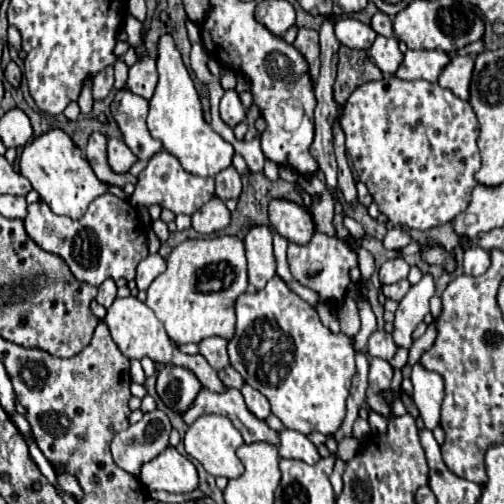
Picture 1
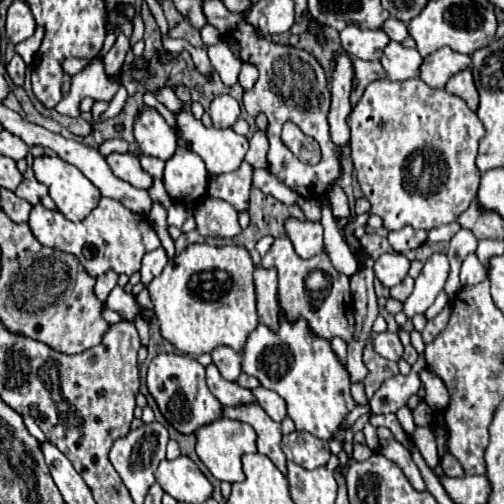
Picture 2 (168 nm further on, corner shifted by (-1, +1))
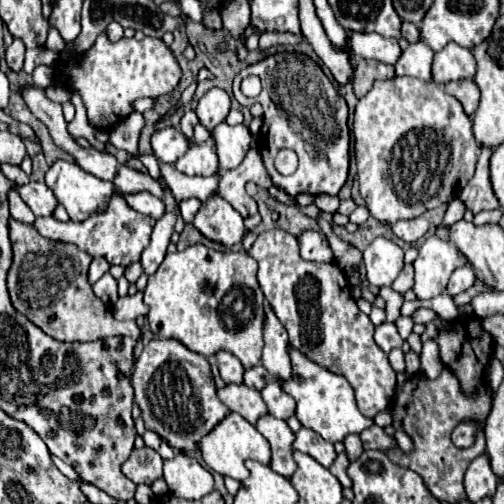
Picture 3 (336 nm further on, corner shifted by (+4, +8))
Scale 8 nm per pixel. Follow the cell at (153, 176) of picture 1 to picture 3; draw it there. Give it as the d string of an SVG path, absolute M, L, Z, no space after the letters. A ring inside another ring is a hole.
M212 136L202 144L194 144L174 166L178 172L186 176L218 174L218 160L216 160L216 148L212 144Z

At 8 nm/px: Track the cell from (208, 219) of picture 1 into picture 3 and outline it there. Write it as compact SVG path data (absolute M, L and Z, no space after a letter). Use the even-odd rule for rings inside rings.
M220 196L208 198L208 200L202 204L202 208L198 210L198 214L196 214L196 218L194 218L192 224L194 224L208 240L220 242L222 246L234 246L234 244L238 244L238 242L242 240L244 232L246 232L242 216L240 216L224 198L220 198Z

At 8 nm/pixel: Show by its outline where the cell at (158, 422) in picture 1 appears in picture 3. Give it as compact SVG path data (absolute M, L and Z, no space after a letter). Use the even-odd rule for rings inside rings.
M142 448L132 450L130 460L124 462L122 472L134 482L134 484L152 484L154 480L162 478L162 458L156 450Z

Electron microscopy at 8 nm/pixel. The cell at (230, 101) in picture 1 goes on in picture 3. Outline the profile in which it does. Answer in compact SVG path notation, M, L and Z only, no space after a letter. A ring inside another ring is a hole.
M212 88L208 90L196 106L196 114L200 118L200 124L210 132L212 128L216 128L216 124L224 122L230 110L230 98L224 90L220 88Z

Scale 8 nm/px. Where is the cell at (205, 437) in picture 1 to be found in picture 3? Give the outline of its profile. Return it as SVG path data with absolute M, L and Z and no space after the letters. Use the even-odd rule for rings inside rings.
M228 414L218 426L214 426L214 430L204 436L204 440L200 442L200 452L204 462L216 470L222 476L230 476L234 480L244 480L248 478L248 468L244 466L246 460L256 460L260 464L270 464L270 444L268 440L248 422L244 420L240 414Z

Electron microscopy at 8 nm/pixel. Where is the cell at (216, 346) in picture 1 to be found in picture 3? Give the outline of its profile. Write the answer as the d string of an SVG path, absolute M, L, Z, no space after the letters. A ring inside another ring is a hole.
M220 350L216 354L218 358L218 370L220 370L220 376L226 384L242 384L244 382L244 368L240 364L240 360L236 356L232 356L230 352L224 352Z

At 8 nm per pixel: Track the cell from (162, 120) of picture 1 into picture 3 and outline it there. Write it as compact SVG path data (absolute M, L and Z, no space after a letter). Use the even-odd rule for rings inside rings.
M222 122L212 130L212 136L216 140L220 170L238 168L242 164L244 156L248 154L250 144L252 144L250 130L244 124L230 126L230 124Z

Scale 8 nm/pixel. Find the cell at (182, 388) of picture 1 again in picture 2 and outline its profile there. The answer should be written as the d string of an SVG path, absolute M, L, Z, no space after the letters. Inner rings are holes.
M161 353L149 363L147 373L149 393L155 397L165 419L181 433L195 433L199 427L221 417L221 403L211 395L205 385L205 367L195 359L175 353Z

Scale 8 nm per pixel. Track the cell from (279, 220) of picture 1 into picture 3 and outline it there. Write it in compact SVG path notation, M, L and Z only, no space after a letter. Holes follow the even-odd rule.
M306 230L300 238L300 254L304 260L310 262L324 262L330 264L334 262L334 254L330 250L328 238L322 232L314 232L314 230Z

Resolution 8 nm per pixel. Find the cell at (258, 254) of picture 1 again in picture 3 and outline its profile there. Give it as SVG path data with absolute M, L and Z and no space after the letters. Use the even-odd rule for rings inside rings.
M266 308L266 326L264 326L264 352L262 352L262 364L270 372L270 376L278 382L292 378L292 366L288 356L288 334L284 332L284 326L272 312L272 308Z

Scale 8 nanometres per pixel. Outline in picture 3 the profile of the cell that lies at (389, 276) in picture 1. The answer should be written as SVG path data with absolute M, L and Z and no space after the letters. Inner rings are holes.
M376 238L364 252L366 276L372 286L392 286L404 266L404 252L388 238Z

